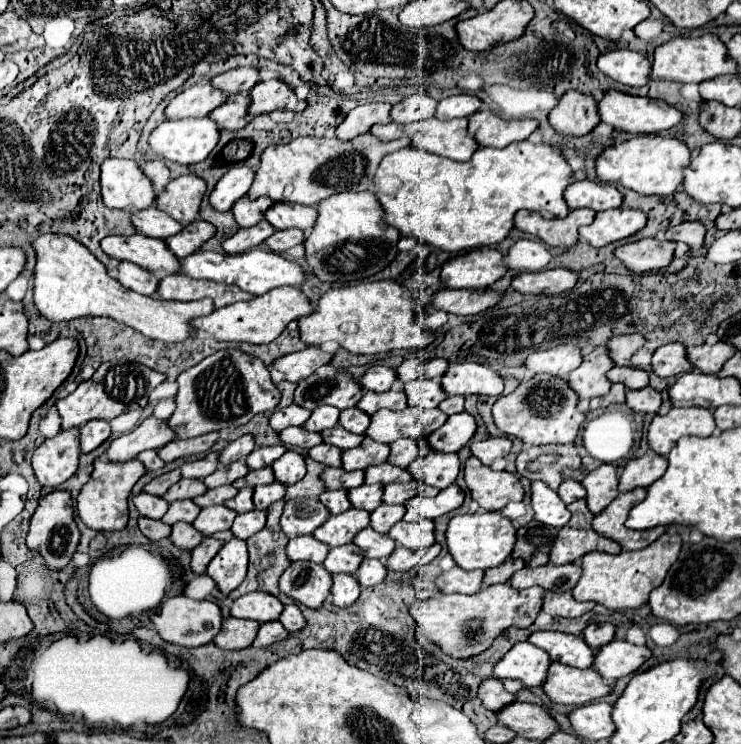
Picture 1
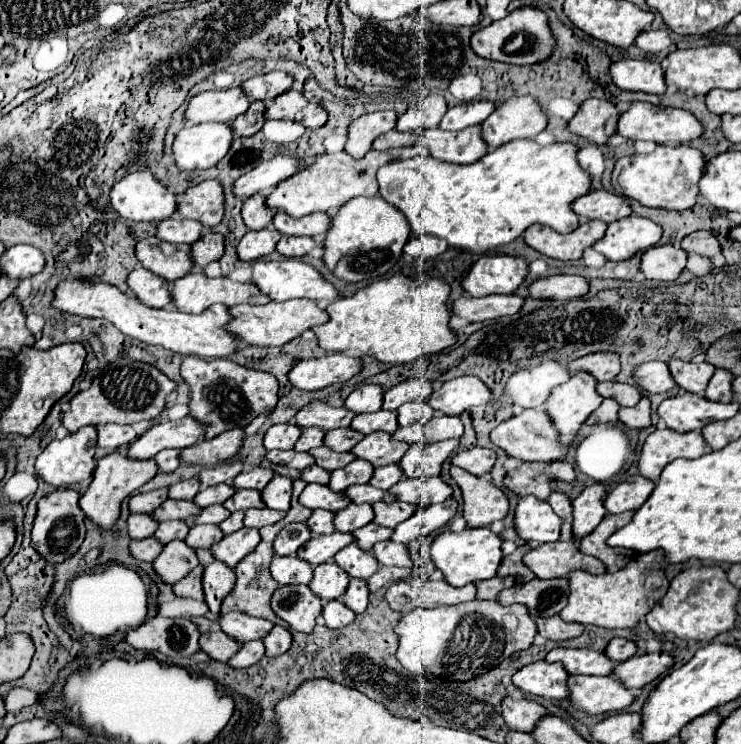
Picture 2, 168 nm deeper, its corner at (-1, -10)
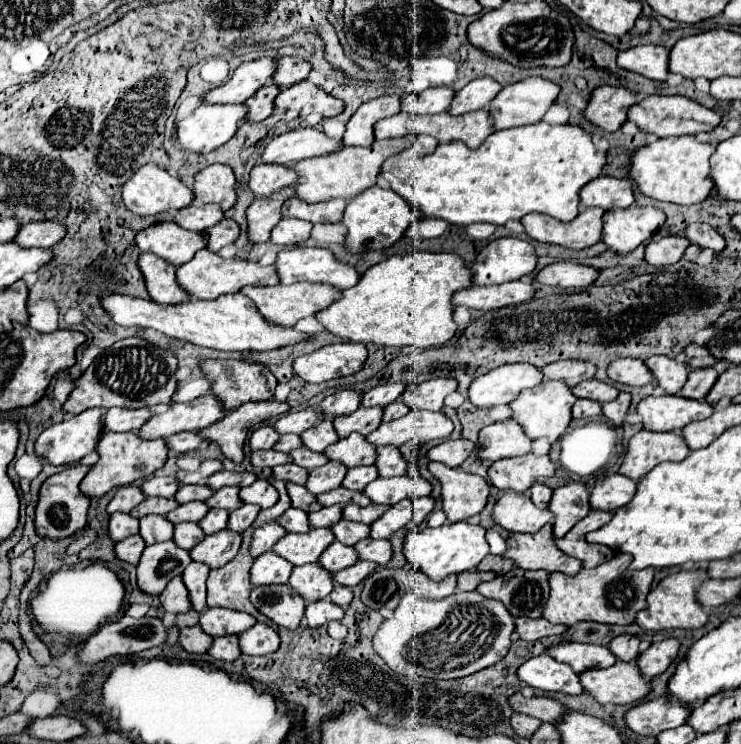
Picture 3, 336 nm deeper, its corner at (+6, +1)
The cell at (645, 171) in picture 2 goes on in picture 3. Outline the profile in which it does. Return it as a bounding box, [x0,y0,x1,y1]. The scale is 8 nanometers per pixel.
[632,135,714,205]

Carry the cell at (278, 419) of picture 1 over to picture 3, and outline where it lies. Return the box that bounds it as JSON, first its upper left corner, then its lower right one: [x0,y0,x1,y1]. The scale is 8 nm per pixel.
[250,427,280,451]

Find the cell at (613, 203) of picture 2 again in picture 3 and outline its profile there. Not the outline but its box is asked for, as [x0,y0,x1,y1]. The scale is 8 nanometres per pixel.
[580,177,634,207]

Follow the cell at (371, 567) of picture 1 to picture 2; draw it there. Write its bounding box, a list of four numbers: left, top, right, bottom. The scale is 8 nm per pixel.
[343,578,369,614]

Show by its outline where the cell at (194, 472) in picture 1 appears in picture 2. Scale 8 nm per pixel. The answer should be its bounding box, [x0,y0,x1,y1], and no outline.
[169,478,199,500]

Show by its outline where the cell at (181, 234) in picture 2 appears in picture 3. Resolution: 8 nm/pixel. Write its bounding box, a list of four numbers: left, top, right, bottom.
[174,205,224,231]

